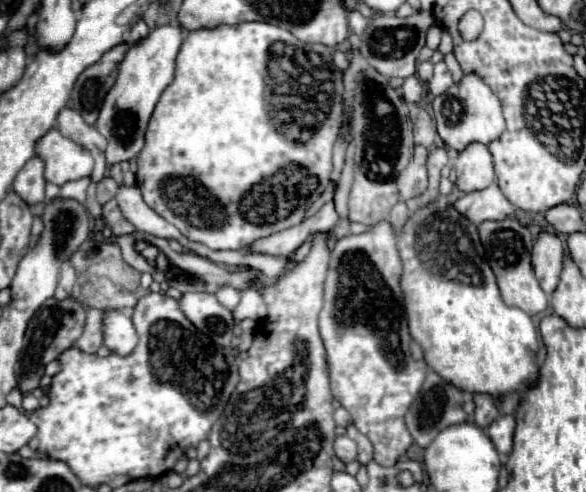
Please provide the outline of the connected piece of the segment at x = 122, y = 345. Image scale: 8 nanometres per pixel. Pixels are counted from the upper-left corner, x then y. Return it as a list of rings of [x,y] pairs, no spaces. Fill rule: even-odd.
[[[108,310],[104,316],[104,346],[118,354],[128,356],[138,346],[138,334],[132,320],[120,310]]]

